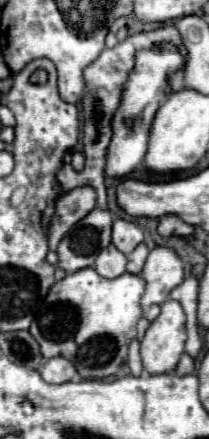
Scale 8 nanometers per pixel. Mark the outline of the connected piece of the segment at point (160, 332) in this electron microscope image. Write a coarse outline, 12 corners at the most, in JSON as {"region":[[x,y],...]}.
{"region":[[162,303],[140,343],[144,369],[174,371],[184,353],[186,315]]}

